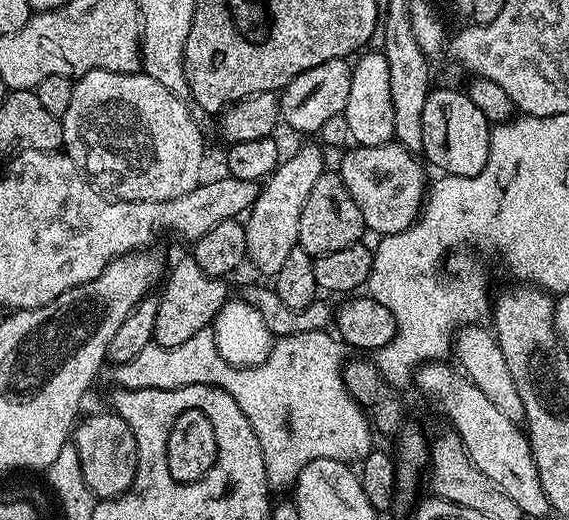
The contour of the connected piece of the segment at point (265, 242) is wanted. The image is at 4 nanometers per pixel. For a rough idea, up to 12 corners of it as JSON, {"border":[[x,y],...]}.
{"border":[[323,147],[283,157],[244,218],[246,256],[280,272],[327,169]]}

